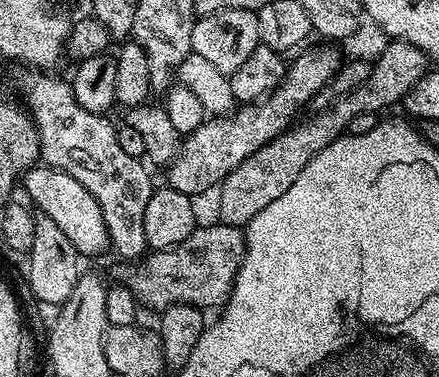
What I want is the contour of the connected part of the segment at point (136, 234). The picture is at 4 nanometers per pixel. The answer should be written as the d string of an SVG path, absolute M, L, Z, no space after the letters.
M29 68L24 72L26 74L17 82L18 88L21 89L19 98L29 111L29 115L33 117L41 141L41 162L53 166L56 170L67 172L67 176L75 176L75 180L79 180L79 184L83 184L83 188L87 188L87 192L95 196L107 224L109 245L112 253L115 252L121 257L118 259L140 259L147 250L147 232L143 232L143 212L147 212L147 200L151 200L155 189L155 183L149 179L150 167L142 159L132 158L127 156L127 152L123 152L123 147L119 144L117 126L109 123L110 119L106 115L87 112L87 108L79 108L73 95L73 87L66 79L64 82L53 75L56 73L46 72L41 68Z

